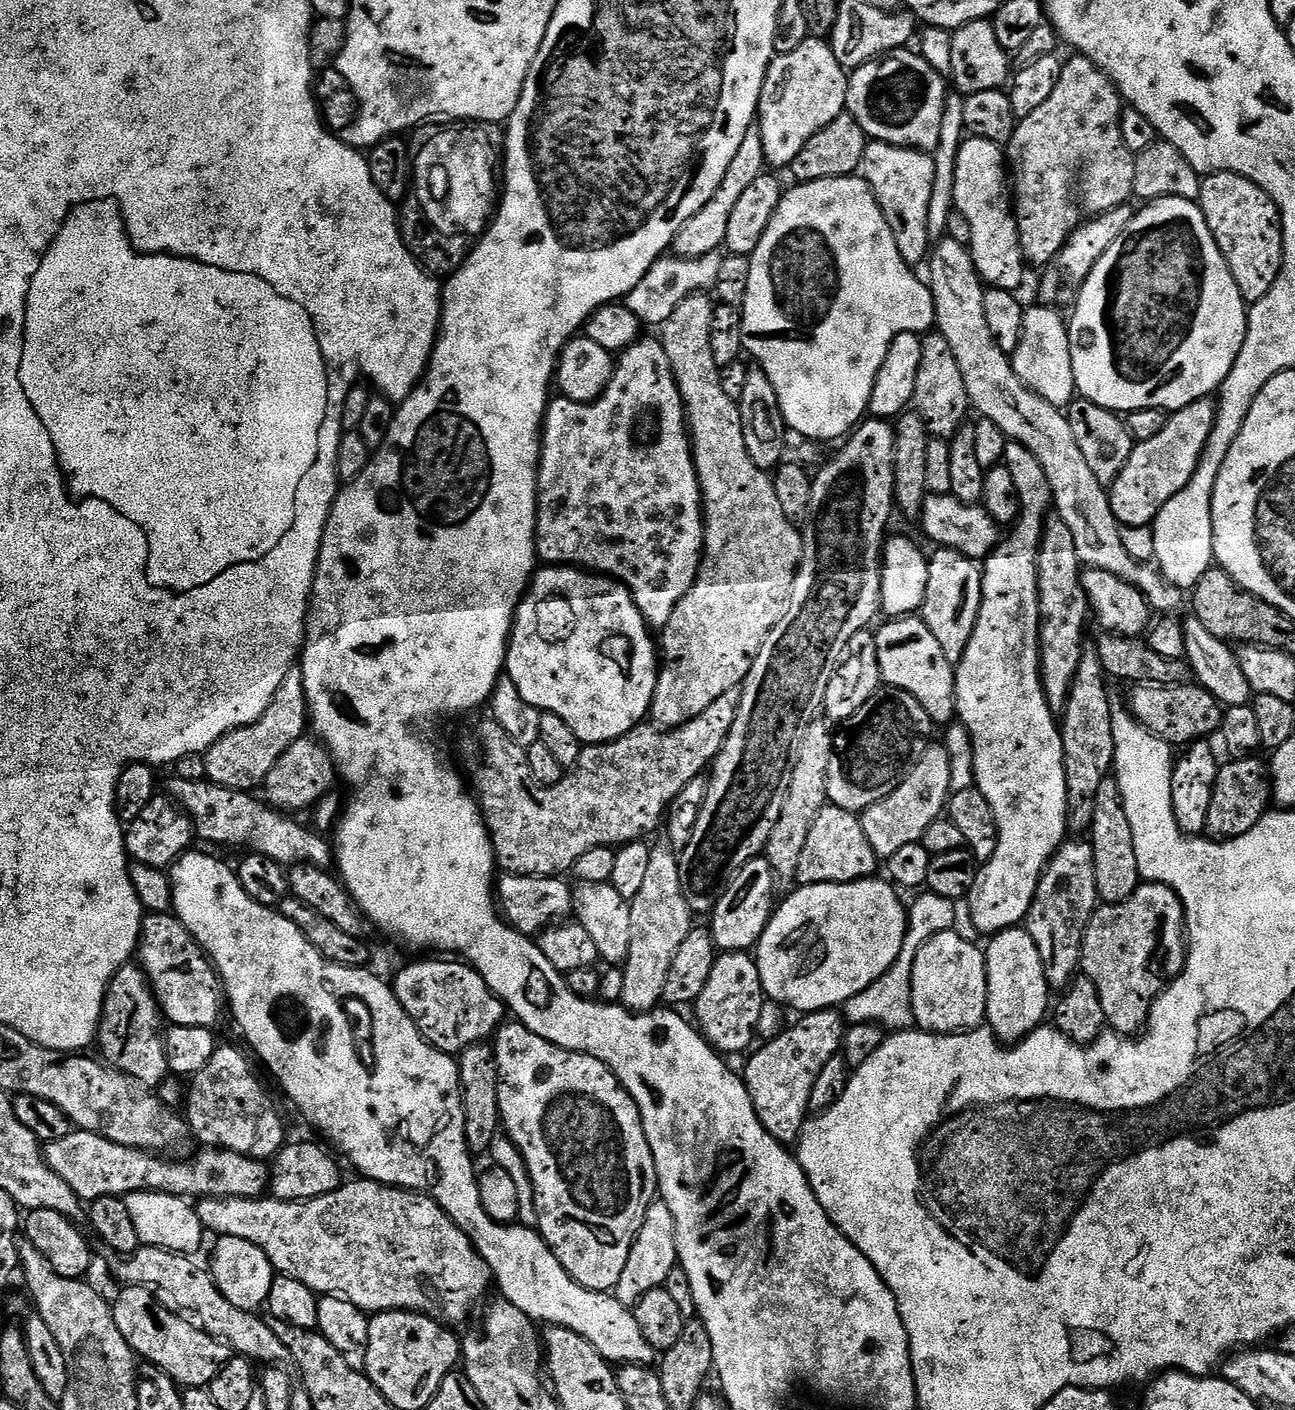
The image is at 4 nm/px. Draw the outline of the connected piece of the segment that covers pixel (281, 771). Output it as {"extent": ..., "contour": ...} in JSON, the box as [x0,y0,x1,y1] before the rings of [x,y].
{"extent":[262,738,338,814],"contour":[[[302,738],[274,762],[274,770],[266,774],[262,785],[263,799],[277,812],[285,814],[300,814],[315,809],[316,805],[333,791],[332,783],[337,783],[338,773],[336,765],[332,762],[332,755],[319,739]]]}

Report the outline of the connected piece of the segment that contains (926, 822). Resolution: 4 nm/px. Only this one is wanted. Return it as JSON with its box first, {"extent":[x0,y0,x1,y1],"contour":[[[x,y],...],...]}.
{"extent":[859,742,954,862],"contour":[[[936,742],[929,743],[928,749],[919,756],[912,765],[912,769],[905,774],[904,780],[886,798],[874,802],[865,812],[859,813],[862,822],[862,830],[866,830],[866,838],[870,841],[870,846],[874,846],[874,854],[880,857],[881,861],[887,862],[890,854],[894,854],[901,846],[921,843],[930,827],[930,822],[941,819],[945,815],[948,807],[948,797],[954,791],[952,784],[952,756]]]}

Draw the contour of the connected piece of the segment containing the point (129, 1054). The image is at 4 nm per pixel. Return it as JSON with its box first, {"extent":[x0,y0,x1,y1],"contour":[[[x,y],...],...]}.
{"extent":[98,963,169,1089],"contour":[[[139,963],[123,964],[108,983],[100,1015],[98,1048],[113,1068],[127,1072],[150,1089],[159,1089],[169,1079],[166,1021],[148,975]]]}

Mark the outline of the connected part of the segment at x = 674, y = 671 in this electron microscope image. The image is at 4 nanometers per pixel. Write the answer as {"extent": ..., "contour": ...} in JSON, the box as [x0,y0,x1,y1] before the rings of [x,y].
{"extent":[650,294,804,730],"contour":[[[708,294],[687,296],[678,306],[678,310],[674,310],[674,314],[670,314],[670,318],[666,318],[661,331],[664,333],[659,333],[658,336],[660,343],[663,344],[666,350],[666,358],[672,367],[678,390],[684,399],[684,410],[688,417],[688,430],[692,441],[692,457],[696,463],[696,473],[700,483],[700,498],[704,506],[704,555],[700,558],[700,569],[696,575],[696,581],[690,586],[688,592],[682,598],[682,602],[678,602],[678,606],[674,606],[674,614],[670,614],[670,622],[666,622],[666,626],[658,636],[658,652],[662,659],[658,664],[650,720],[656,727],[665,730],[677,728],[694,718],[698,718],[698,714],[702,714],[702,710],[706,710],[706,706],[711,706],[719,696],[726,694],[726,690],[734,690],[743,685],[744,679],[750,674],[750,666],[754,666],[754,658],[758,658],[758,650],[762,650],[762,642],[766,642],[770,630],[774,630],[774,626],[786,610],[794,586],[796,571],[800,568],[802,550],[804,549],[804,538],[801,529],[793,524],[791,520],[788,520],[786,514],[782,514],[782,505],[778,503],[778,494],[774,494],[774,482],[771,475],[765,469],[758,467],[754,458],[750,458],[750,454],[746,450],[746,438],[744,437],[739,403],[732,400],[730,394],[726,394],[726,390],[722,390],[721,368],[714,362],[714,350],[710,350],[710,326],[713,322],[713,297]]]}

